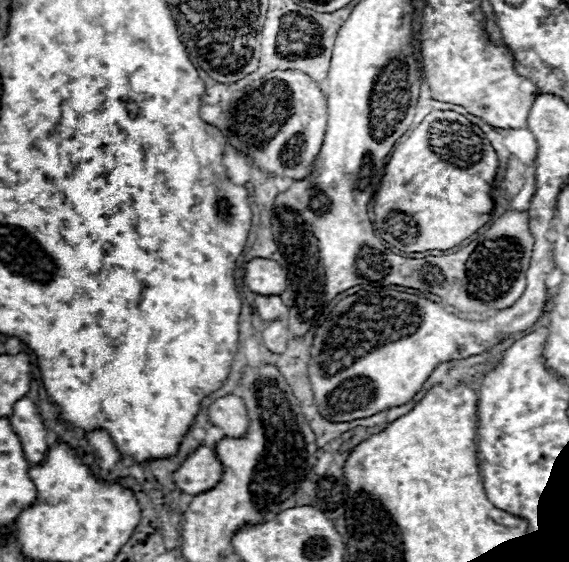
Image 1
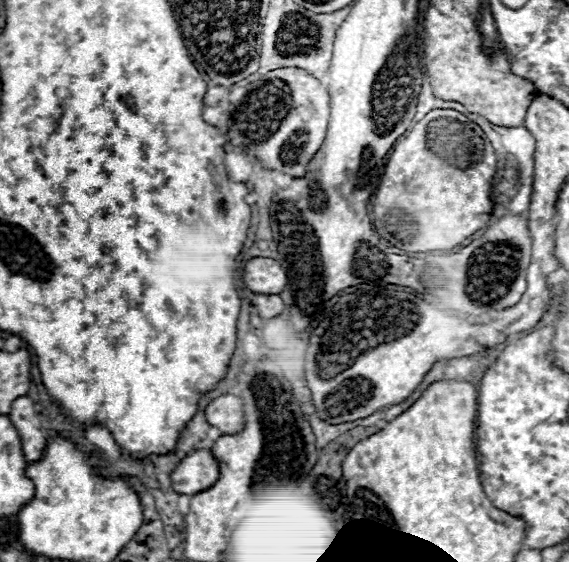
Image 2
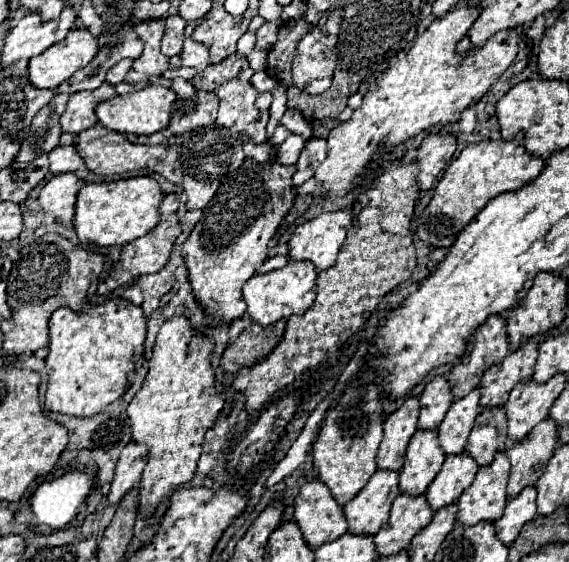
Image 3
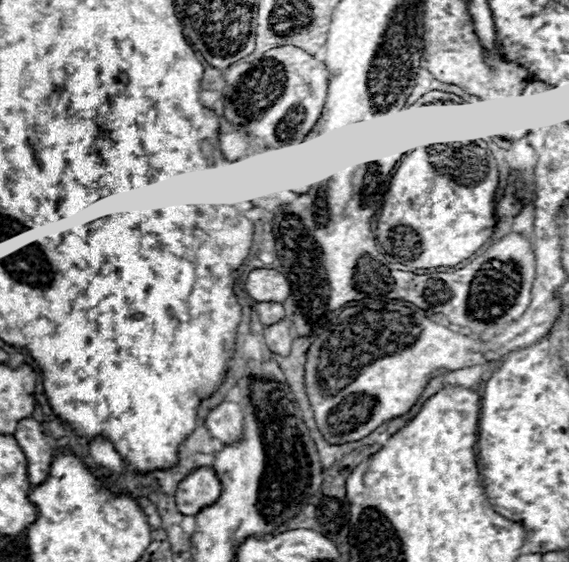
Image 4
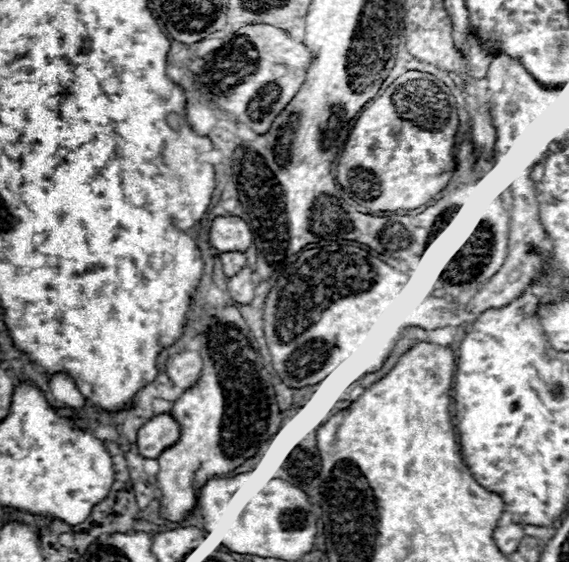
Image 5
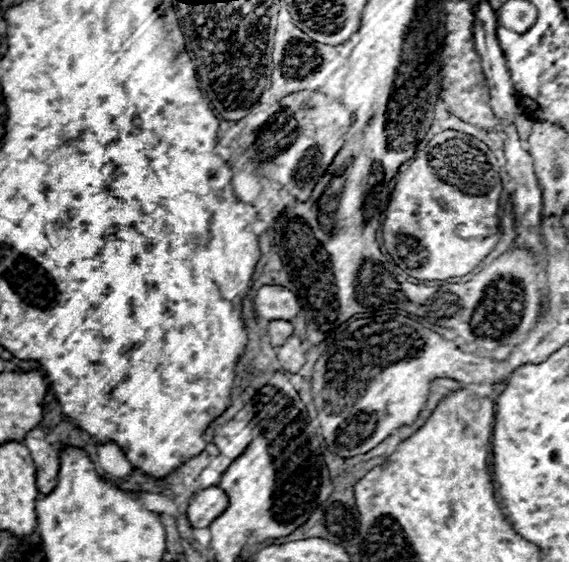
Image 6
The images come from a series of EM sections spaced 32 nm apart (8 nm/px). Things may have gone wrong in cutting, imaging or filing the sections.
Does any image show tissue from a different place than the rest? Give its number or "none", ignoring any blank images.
3

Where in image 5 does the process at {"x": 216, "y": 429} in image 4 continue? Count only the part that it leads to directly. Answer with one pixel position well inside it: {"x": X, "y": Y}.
{"x": 185, "y": 369}

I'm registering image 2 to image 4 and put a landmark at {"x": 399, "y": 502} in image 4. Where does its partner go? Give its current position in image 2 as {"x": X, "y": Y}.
{"x": 394, "y": 485}

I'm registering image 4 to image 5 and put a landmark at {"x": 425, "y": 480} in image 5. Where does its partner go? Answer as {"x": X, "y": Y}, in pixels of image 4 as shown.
{"x": 448, "y": 518}

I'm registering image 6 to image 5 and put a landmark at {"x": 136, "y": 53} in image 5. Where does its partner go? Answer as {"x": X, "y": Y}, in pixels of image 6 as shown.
{"x": 186, "y": 132}

